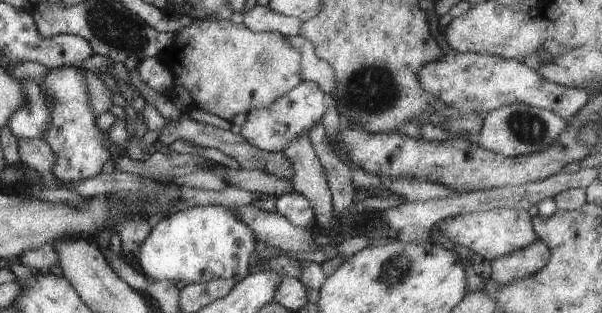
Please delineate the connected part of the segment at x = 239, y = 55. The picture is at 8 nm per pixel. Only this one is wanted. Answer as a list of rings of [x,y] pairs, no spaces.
[[[192,19],[191,23],[175,32],[175,41],[171,43],[174,58],[166,63],[172,72],[173,85],[183,87],[191,97],[191,107],[212,113],[231,122],[234,115],[246,114],[249,109],[263,109],[271,105],[277,97],[293,89],[301,81],[299,75],[299,51],[287,45],[285,36],[277,32],[253,32],[242,23],[229,20]]]

